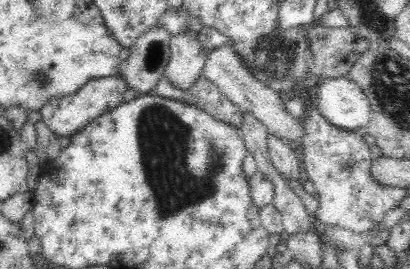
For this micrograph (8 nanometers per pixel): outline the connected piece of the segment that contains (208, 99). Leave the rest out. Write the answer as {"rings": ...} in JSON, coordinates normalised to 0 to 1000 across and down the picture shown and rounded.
{"rings":[[[490,279],[461,335],[434,335],[420,320],[415,297],[395,290],[373,338],[383,357],[439,375],[473,394],[498,416],[520,446],[561,461],[583,483],[593,454],[593,416],[585,413],[507,290]]]}

